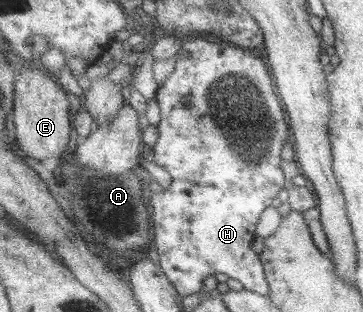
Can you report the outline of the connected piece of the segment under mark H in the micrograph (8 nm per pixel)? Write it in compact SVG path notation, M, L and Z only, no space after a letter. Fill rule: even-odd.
M206 37L188 38L184 42L183 49L190 56L177 58L174 72L169 72L169 77L156 93L161 119L156 126L158 128L158 139L152 148L153 156L155 157L156 164L171 175L169 188L164 189L159 194L151 194L151 208L154 209L155 242L159 255L159 264L170 279L170 282L177 287L177 291L183 296L199 294L198 292L204 288L204 280L208 276L218 274L218 272L238 280L246 290L270 296L271 286L265 273L265 263L262 262L261 254L254 252L252 242L256 240L258 223L261 221L262 213L269 206L277 204L280 192L286 189L287 178L281 164L284 159L283 150L285 142L292 140L292 130L287 110L285 109L285 103L282 102L281 95L277 93L277 85L270 63L268 60L256 58L250 50ZM182 100L189 101L190 106L183 106Z

